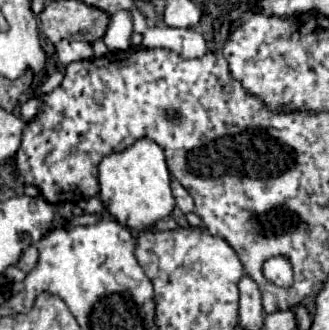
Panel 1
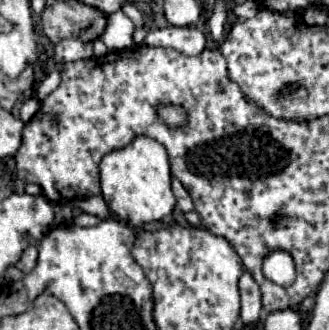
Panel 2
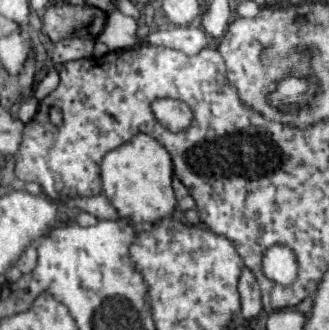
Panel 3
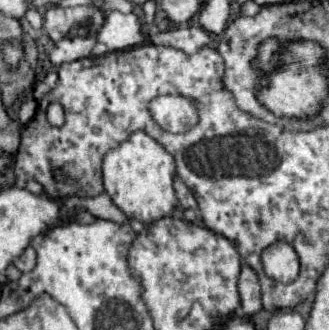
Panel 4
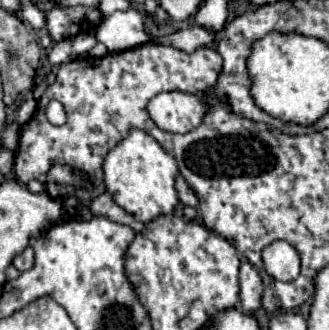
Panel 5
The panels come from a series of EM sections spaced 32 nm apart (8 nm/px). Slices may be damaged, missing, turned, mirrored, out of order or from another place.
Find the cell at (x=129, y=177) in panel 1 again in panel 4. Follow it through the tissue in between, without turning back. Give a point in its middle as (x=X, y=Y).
(x=138, y=177)

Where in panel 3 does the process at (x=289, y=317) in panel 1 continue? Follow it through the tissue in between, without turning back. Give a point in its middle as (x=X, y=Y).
(x=285, y=329)

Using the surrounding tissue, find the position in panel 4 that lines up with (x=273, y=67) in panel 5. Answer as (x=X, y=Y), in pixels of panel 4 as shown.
(x=273, y=67)

